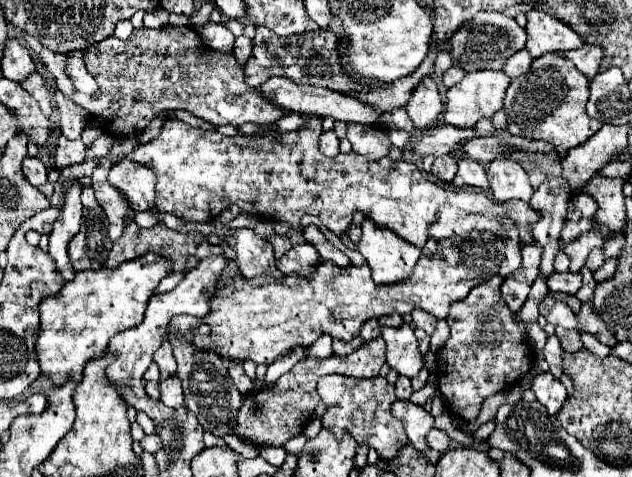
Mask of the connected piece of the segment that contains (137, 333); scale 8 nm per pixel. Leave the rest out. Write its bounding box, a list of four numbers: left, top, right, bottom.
[107,256,227,426]

